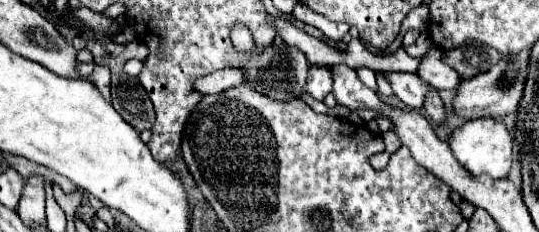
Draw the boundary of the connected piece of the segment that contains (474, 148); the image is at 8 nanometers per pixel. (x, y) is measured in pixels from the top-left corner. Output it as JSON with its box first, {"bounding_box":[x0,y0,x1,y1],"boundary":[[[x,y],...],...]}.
{"bounding_box":[449,117,513,179],"boundary":[[[481,117],[481,119],[467,121],[463,127],[459,127],[453,133],[453,137],[449,139],[449,147],[451,147],[453,155],[457,157],[457,161],[465,169],[469,169],[473,175],[487,173],[487,175],[493,175],[499,179],[499,177],[507,177],[507,173],[511,169],[513,137],[501,119]]]}

